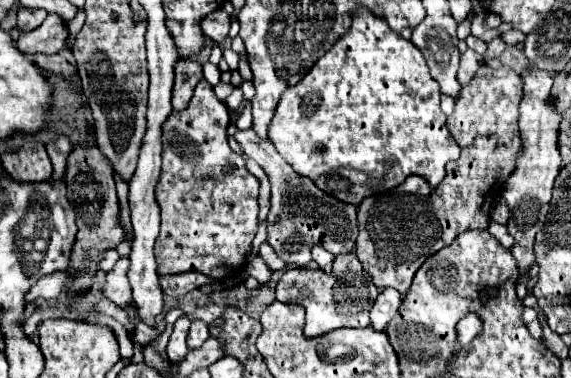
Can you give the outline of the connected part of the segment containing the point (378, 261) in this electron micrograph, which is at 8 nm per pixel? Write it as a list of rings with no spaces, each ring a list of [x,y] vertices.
[[[483,64],[473,76],[473,80],[461,86],[461,98],[455,98],[455,110],[447,118],[449,132],[457,140],[461,148],[461,156],[459,160],[447,164],[447,176],[443,178],[443,182],[437,188],[431,188],[429,182],[425,182],[425,178],[409,176],[401,186],[385,194],[369,196],[361,202],[361,206],[357,208],[359,236],[357,236],[355,254],[361,260],[363,268],[371,274],[373,284],[377,288],[391,286],[401,294],[405,294],[411,286],[417,268],[425,262],[425,258],[449,246],[461,232],[487,230],[493,200],[501,192],[503,182],[513,172],[515,156],[521,148],[519,130],[517,130],[521,94],[523,94],[523,82],[517,72],[513,72],[507,66],[493,70],[487,64]]]

